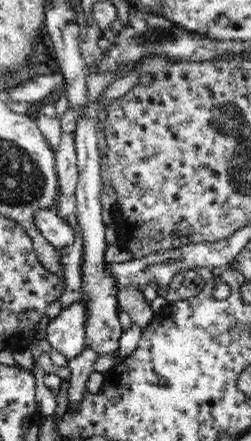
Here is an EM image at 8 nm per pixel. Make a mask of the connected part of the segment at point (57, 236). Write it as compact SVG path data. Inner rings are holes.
M41 211L36 216L36 223L43 238L48 239L57 249L72 246L76 240L73 227L54 211Z

